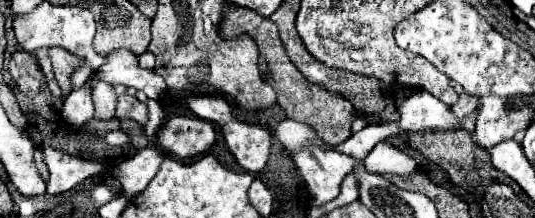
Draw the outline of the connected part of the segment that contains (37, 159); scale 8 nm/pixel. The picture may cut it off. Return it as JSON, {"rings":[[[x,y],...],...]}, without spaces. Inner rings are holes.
{"rings":[[[39,148],[33,152],[33,164],[37,166],[41,178],[43,178],[45,182],[49,182],[49,168],[47,168],[47,164],[45,164],[45,160],[43,160],[43,152],[41,152]]]}

